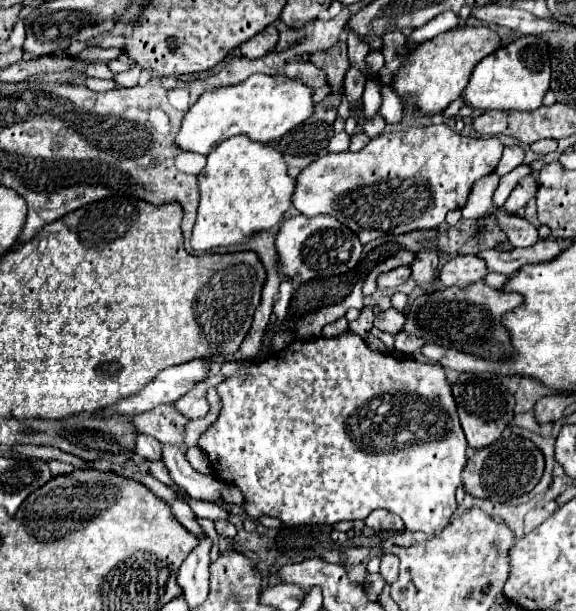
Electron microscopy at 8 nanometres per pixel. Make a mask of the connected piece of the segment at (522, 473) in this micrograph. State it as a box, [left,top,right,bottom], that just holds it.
[462,434,544,502]

